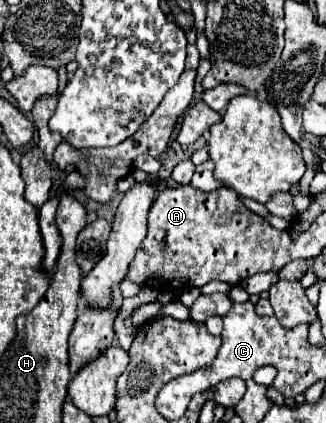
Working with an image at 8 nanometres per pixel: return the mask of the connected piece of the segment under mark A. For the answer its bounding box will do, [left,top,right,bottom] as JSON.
[128,184,308,290]

